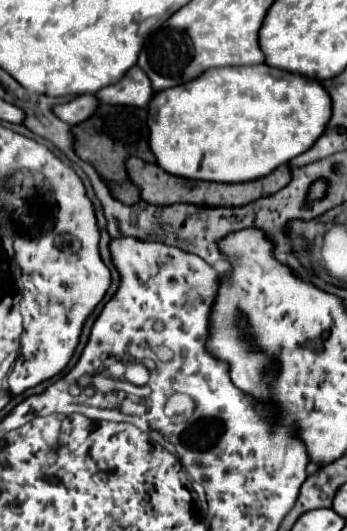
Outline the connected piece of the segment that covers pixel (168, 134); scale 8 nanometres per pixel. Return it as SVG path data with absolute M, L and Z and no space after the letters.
M233 66L211 68L193 82L157 92L149 104L149 146L157 158L157 164L175 176L209 182L249 182L251 178L263 178L281 164L307 152L319 134L327 128L331 118L331 100L319 80L307 76L259 66Z

